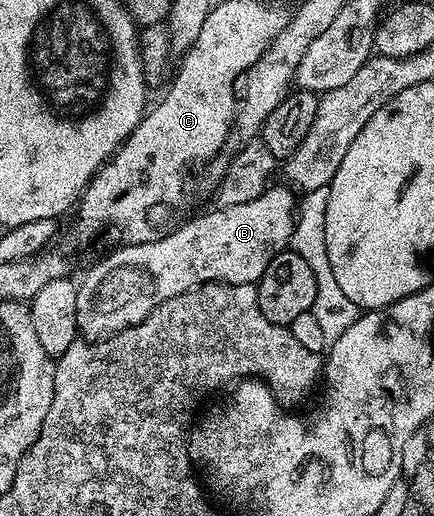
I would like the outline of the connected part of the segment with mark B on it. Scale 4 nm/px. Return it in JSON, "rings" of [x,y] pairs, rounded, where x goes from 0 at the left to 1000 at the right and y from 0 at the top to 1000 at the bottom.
{"rings":[[[615,360],[611,374],[553,397],[502,401],[477,417],[438,424],[419,442],[394,446],[376,463],[339,471],[293,469],[290,479],[244,494],[180,548],[175,568],[175,607],[187,655],[198,661],[247,657],[251,649],[276,645],[290,634],[309,634],[332,622],[378,583],[415,576],[424,568],[470,548],[581,548],[592,550],[608,521],[650,486],[661,484],[677,442],[682,378],[666,360]]]}

